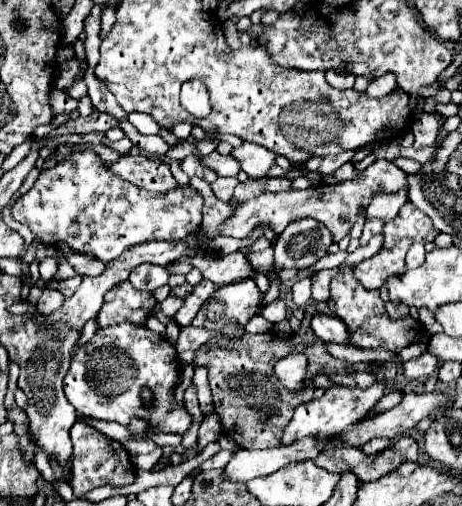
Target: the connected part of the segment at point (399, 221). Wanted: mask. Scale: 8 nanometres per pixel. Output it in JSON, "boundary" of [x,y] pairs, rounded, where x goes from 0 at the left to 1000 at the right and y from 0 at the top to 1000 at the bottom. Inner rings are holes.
{"boundary":[[[887,393],[874,401],[874,409],[866,413],[866,421],[857,425],[853,437],[844,437],[831,453],[831,480],[827,480],[827,492],[805,508],[805,512],[792,512],[784,520],[775,520],[762,536],[766,536],[766,547],[784,559],[788,571],[823,571],[835,555],[840,543],[853,543],[853,540],[874,540],[879,532],[879,500],[887,492],[892,480],[935,480],[944,468],[952,464],[952,457],[935,445],[935,433],[926,433],[926,425],[918,417],[909,417]]]}

